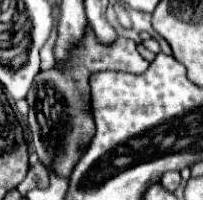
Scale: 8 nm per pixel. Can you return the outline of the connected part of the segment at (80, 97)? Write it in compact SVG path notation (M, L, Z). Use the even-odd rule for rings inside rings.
M86 30L86 42L74 50L70 62L58 62L50 70L42 70L34 78L34 86L26 96L30 112L28 126L32 132L34 152L38 160L58 178L70 178L74 166L86 152L94 136L94 120L90 108L90 88L88 78L96 72L96 64L104 64L104 70L126 70L126 72L144 72L148 62L136 52L136 42L128 38L116 38L110 46L98 42L94 30Z

